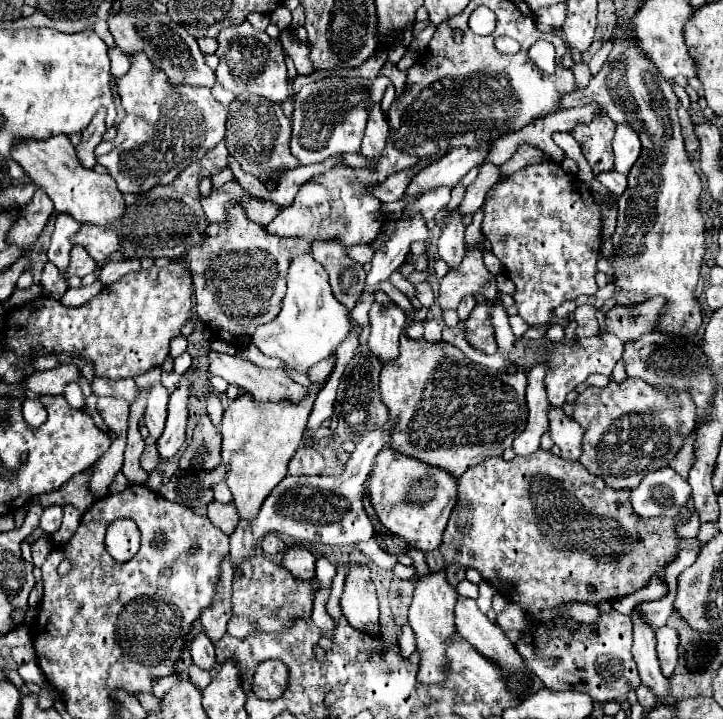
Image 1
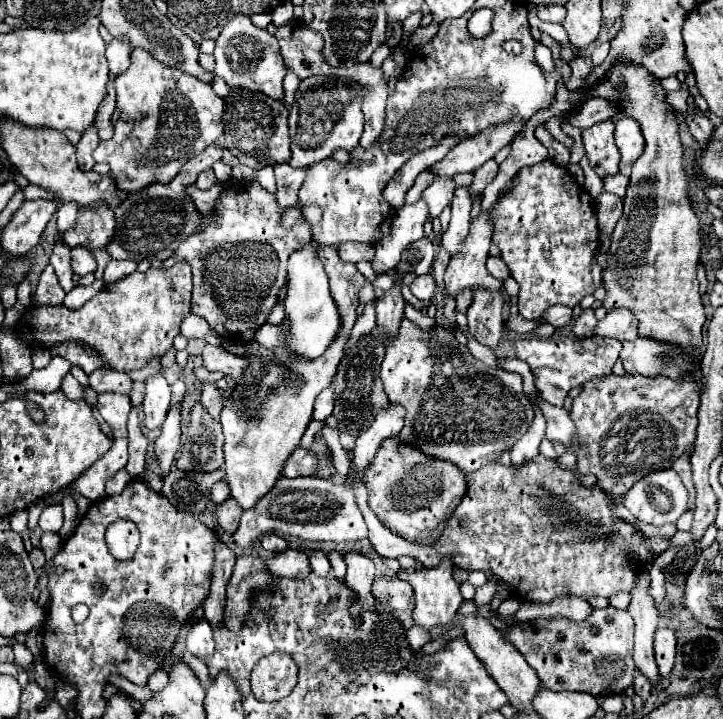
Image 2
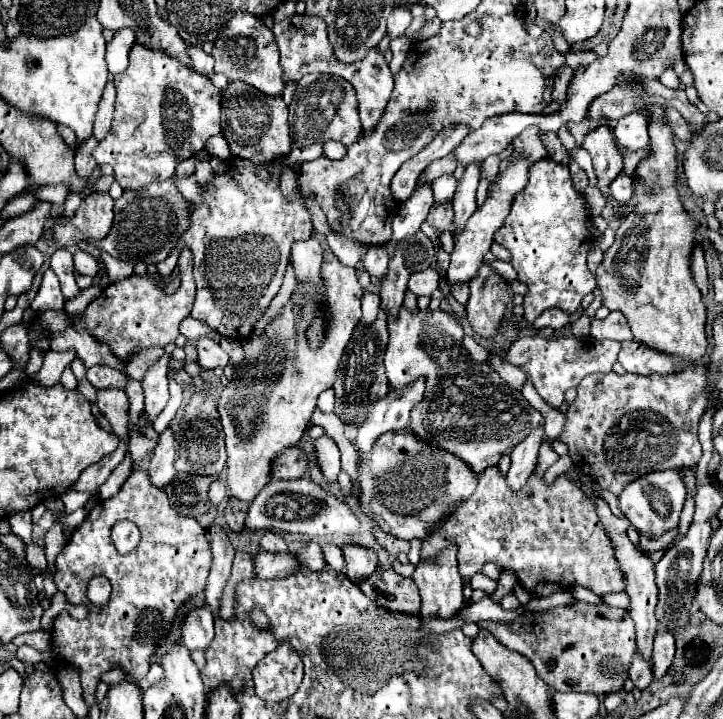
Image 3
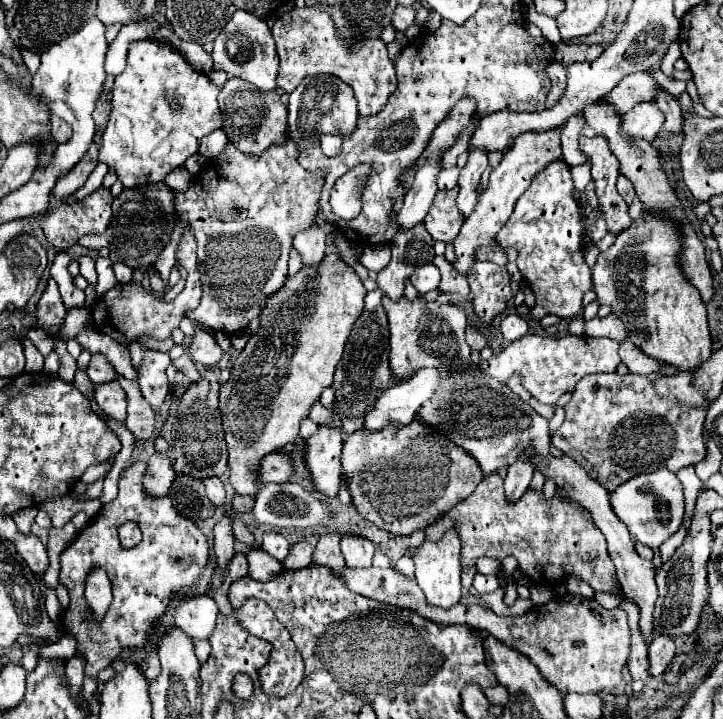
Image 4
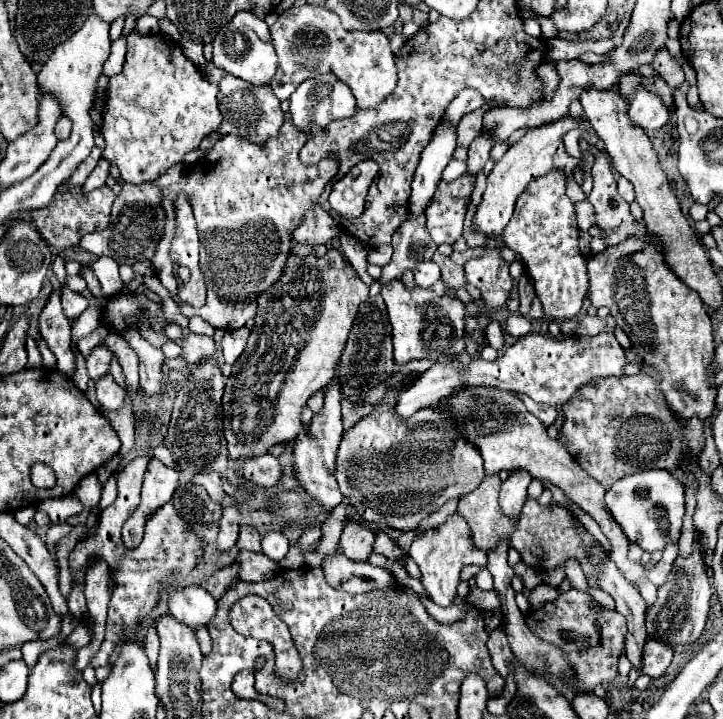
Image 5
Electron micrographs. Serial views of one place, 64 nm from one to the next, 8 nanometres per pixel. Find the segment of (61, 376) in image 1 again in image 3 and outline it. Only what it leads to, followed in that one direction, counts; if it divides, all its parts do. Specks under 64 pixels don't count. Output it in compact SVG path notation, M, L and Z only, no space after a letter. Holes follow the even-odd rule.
M74 351L68 352L48 352L44 358L44 364L40 368L40 372L32 374L32 380L38 382L40 386L54 386L60 382L60 376L64 372L64 368L75 359Z

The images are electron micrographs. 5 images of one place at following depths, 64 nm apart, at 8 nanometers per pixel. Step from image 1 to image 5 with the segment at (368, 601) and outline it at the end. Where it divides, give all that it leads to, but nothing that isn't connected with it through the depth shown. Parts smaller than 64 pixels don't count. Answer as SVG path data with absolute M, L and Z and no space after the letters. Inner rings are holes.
M346 522L344 524L344 532L340 538L340 546L346 558L354 560L354 562L368 562L370 554L372 554L372 542L376 540L374 532L354 524L354 522Z

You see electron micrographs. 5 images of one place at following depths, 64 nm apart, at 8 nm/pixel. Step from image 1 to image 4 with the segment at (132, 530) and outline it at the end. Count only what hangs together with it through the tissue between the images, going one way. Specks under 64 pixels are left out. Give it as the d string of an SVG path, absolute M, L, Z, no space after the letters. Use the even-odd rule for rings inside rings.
M126 522L118 528L118 538L120 538L120 546L128 550L128 548L134 548L142 540L142 532L136 526L136 522Z

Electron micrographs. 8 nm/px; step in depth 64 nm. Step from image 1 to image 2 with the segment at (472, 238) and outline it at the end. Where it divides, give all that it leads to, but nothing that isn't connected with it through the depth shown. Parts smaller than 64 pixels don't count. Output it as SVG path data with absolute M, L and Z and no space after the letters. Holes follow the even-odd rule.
M616 62L602 82L580 92L568 90L564 82L558 80L558 92L552 106L540 110L529 119L521 133L514 138L512 156L500 164L498 176L484 190L482 212L492 208L498 192L508 184L508 180L512 180L516 170L548 158L548 150L534 136L536 126L580 102L586 102L588 98L604 98L614 104L620 112L618 116L632 118L640 124L642 136L646 140L644 154L632 164L622 218L616 222L612 232L608 266L602 272L604 286L608 290L602 306L606 310L632 310L640 322L642 336L680 346L700 346L706 314L696 280L702 232L688 194L688 184L694 178L684 168L676 112L666 100L666 90L660 86L660 80L656 80L656 76L650 74L644 66L636 62Z

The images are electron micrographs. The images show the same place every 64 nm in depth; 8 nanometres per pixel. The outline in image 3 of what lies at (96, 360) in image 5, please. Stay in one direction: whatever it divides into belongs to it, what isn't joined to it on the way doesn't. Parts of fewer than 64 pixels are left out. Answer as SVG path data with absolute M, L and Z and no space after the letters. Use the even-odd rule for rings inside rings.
M92 366L86 372L86 378L96 390L106 390L106 388L124 390L126 382L128 382L128 376L124 372L120 372L116 368L110 368L110 366Z

